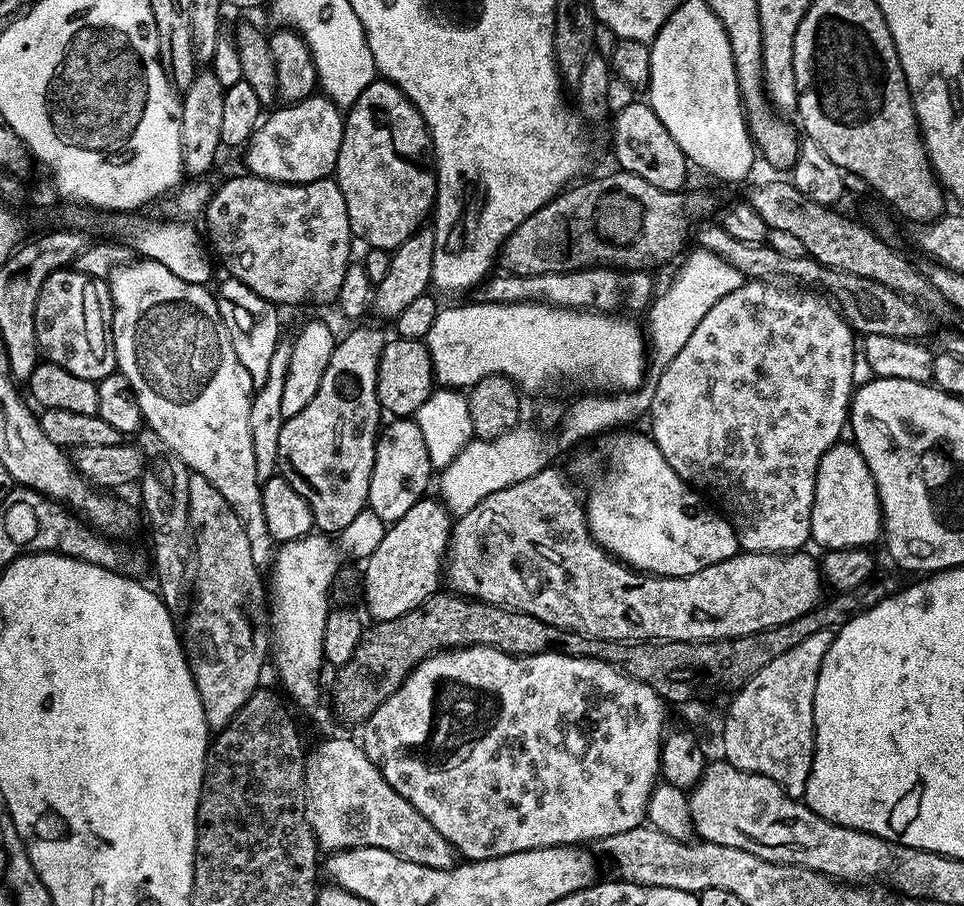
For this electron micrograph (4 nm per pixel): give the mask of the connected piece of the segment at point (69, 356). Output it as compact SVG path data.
M75 267L60 268L42 282L38 306L34 310L34 326L40 351L47 363L62 366L78 378L99 381L117 371L116 356L110 343L110 328L106 316L100 313L100 304L88 289L89 277Z

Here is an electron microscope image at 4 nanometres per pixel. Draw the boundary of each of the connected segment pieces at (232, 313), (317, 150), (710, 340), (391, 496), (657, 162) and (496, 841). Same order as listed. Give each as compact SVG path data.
M224 278L220 289L215 289L216 305L222 314L222 322L230 334L230 342L234 346L234 354L238 354L238 362L246 366L246 374L250 374L253 385L266 382L266 373L270 370L270 357L282 339L280 333L280 316L277 305L266 298L259 297L254 290L242 282Z
M313 94L297 104L277 107L263 117L255 134L243 149L249 173L280 184L306 184L331 177L336 170L338 150L342 146L344 116L336 101Z
M749 279L734 294L714 302L706 313L706 318L698 322L694 334L682 346L678 358L666 366L662 378L652 391L652 441L662 450L662 458L674 466L678 474L697 492L711 498L718 505L719 511L727 516L736 535L737 545L748 552L783 552L799 551L809 543L812 534L810 514L814 506L814 486L818 474L818 462L826 450L830 450L839 441L839 434L844 424L850 420L850 405L854 385L852 383L854 358L858 349L858 336L852 327L844 321L839 308L827 295L816 290L797 290L792 286L777 286L766 280Z
M396 418L393 424L385 423L376 437L376 453L374 454L374 470L370 474L370 490L368 491L368 507L372 515L378 517L385 525L394 523L414 502L425 499L428 483L433 483L434 469L430 462L430 454L426 450L426 438L422 438L422 430L415 419Z
M640 98L633 99L632 104L615 113L611 124L612 152L623 171L638 174L638 178L646 178L646 182L650 182L650 186L658 186L658 190L678 192L685 187L683 184L688 180L690 161L678 142L670 138L670 130L662 126L662 118L654 114L647 102Z
M475 644L469 648L454 648L438 652L436 655L423 660L402 682L402 686L398 686L398 690L394 690L394 694L390 694L390 698L386 698L386 702L382 702L382 706L378 706L378 710L374 710L374 714L368 720L364 721L362 725L362 731L364 731L362 747L364 753L370 758L370 762L374 762L374 766L378 766L382 778L386 778L386 782L390 782L390 786L394 786L394 790L398 790L398 794L402 794L402 798L406 798L406 802L410 802L410 806L414 806L414 810L418 810L418 814L422 814L426 818L426 822L430 822L430 826L434 826L434 830L438 830L438 834L442 834L442 838L446 838L446 842L450 842L465 861L489 860L490 858L505 856L506 854L518 854L519 852L538 850L539 848L584 846L587 845L587 840L603 842L608 836L622 834L626 830L634 830L641 827L648 819L650 794L656 789L657 783L661 779L660 748L664 745L666 735L664 723L668 720L668 712L664 708L667 708L666 702L656 691L650 686L646 686L642 682L630 678L627 674L620 671L620 669L613 666L613 664L607 664L594 658L567 656L561 652L543 652L542 654L534 654L533 656L512 656L510 653L503 652L497 648Z

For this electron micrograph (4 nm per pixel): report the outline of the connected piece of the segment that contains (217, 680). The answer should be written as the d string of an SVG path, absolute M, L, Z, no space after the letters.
M192 472L190 478L190 510L188 511L188 521L194 533L194 595L190 600L190 607L187 609L188 621L182 624L182 643L184 645L184 655L188 657L188 668L192 672L194 682L198 686L198 694L202 698L202 706L206 714L206 722L209 729L219 730L225 728L234 718L234 714L238 714L238 710L242 710L242 706L246 706L246 702L255 694L257 688L261 687L260 671L264 668L264 655L270 652L270 632L263 628L264 624L264 596L266 600L266 584L260 581L262 576L261 569L254 566L254 558L250 554L250 542L246 539L246 530L242 530L242 522L238 522L238 514L234 514L234 510L230 506L230 502L226 502L226 498L222 498L222 494L218 494L218 490L214 490L214 486L210 486L210 482L206 482L206 478L202 478L202 474Z

